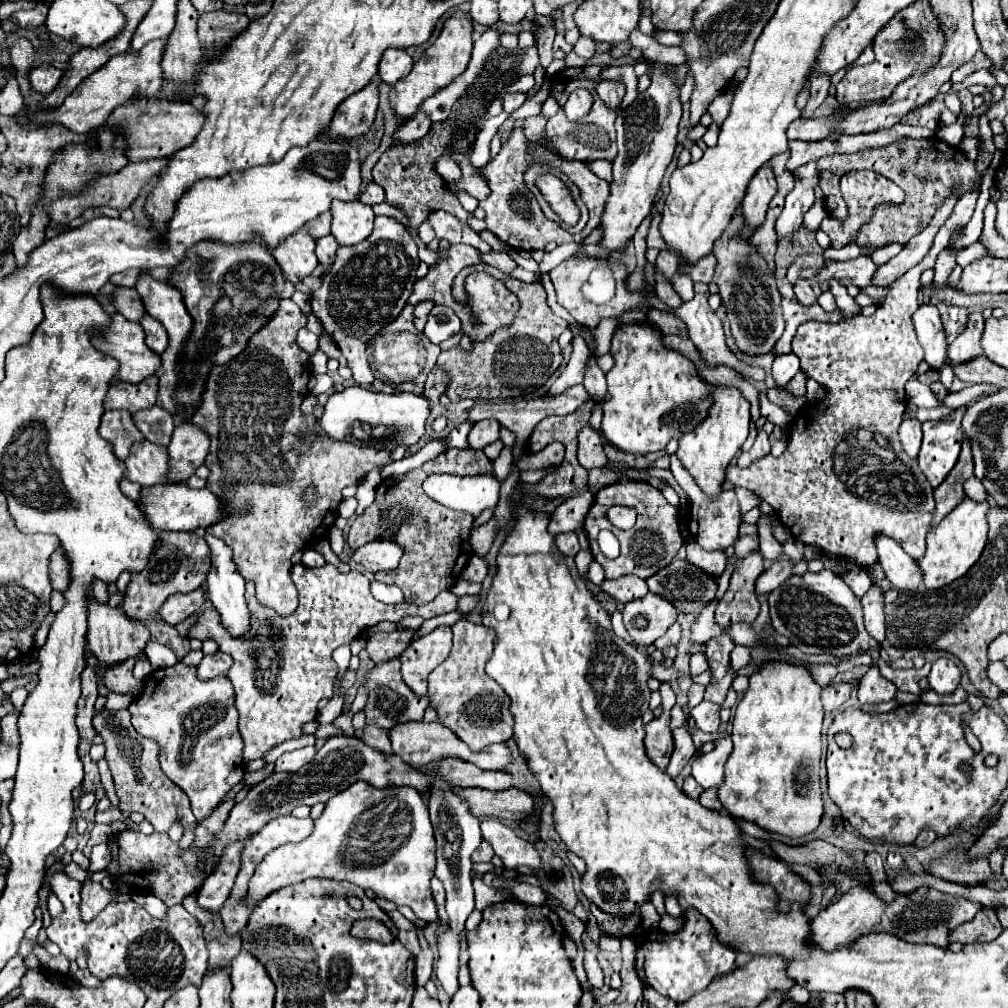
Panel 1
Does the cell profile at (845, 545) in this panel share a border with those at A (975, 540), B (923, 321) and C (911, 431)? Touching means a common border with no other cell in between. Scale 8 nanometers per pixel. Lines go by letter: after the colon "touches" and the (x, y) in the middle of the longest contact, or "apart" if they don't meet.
A: touches (925, 545)
B: touches (916, 334)
C: touches (901, 443)

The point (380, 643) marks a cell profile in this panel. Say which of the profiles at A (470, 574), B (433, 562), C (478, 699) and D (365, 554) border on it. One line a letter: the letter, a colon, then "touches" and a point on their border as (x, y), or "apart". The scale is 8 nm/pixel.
A: apart
B: apart
C: apart
D: apart

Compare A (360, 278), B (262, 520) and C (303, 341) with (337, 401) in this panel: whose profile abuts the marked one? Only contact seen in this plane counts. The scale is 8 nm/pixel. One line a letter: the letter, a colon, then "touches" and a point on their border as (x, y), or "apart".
A: touches (358, 384)
B: touches (335, 440)
C: apart

